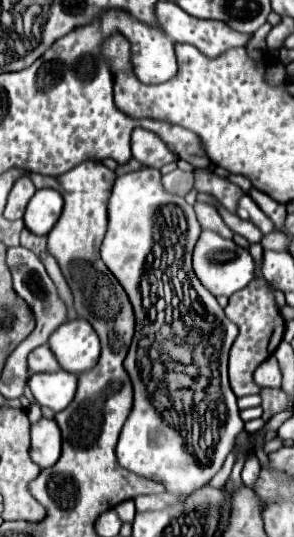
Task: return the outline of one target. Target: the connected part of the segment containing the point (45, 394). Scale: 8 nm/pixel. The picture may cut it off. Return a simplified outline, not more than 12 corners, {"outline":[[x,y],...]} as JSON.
{"outline":[[35,373],[29,389],[41,407],[59,413],[75,399],[77,375]]}

